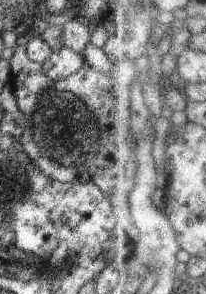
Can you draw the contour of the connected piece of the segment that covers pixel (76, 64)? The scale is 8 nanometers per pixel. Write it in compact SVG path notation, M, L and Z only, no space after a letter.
M62 46L59 50L53 50L42 67L48 79L58 81L76 73L89 59L87 54L76 53L73 49Z

